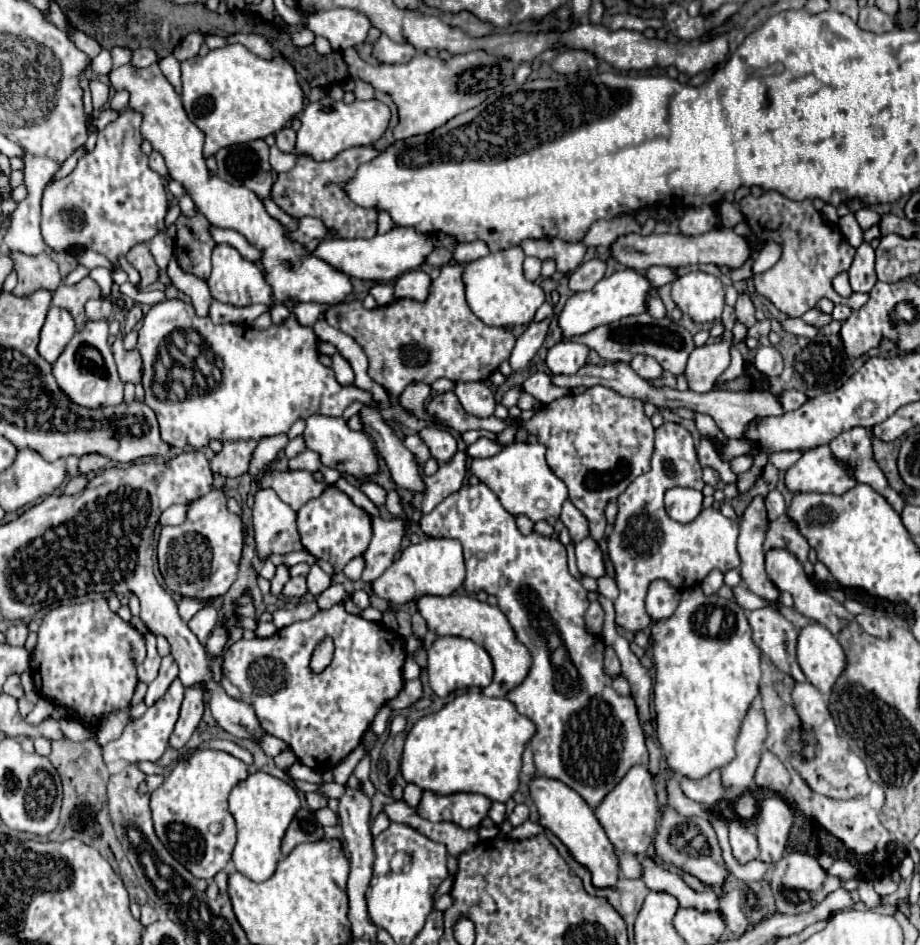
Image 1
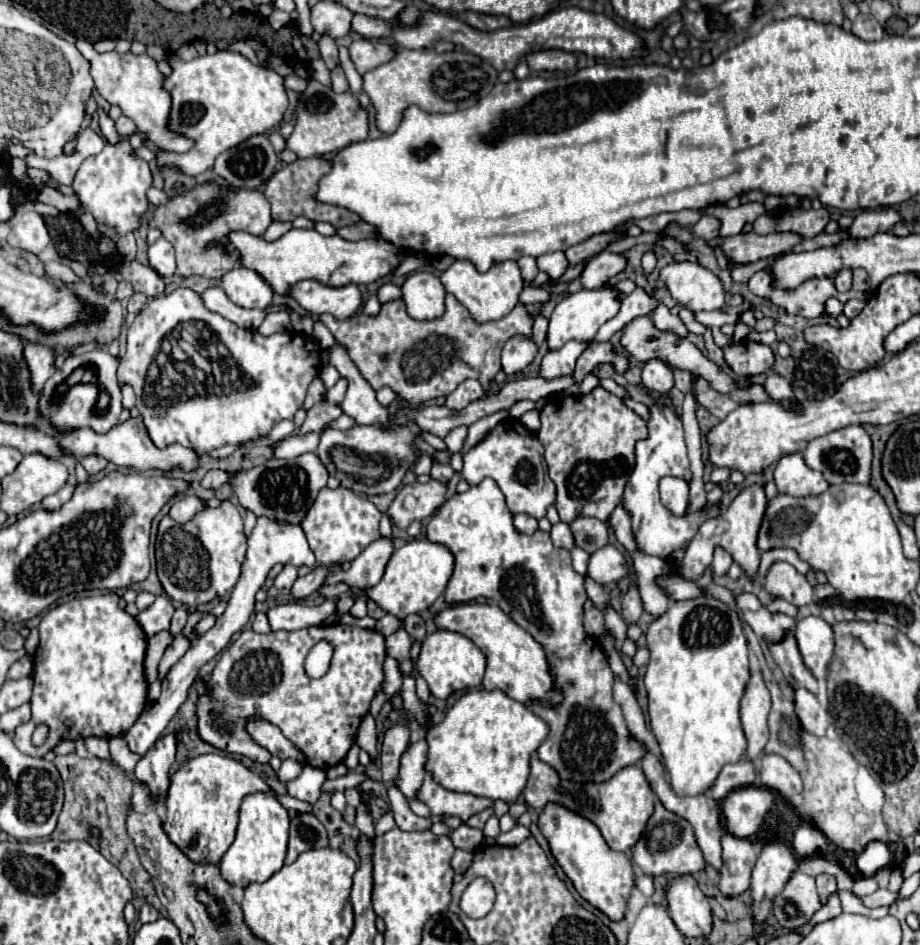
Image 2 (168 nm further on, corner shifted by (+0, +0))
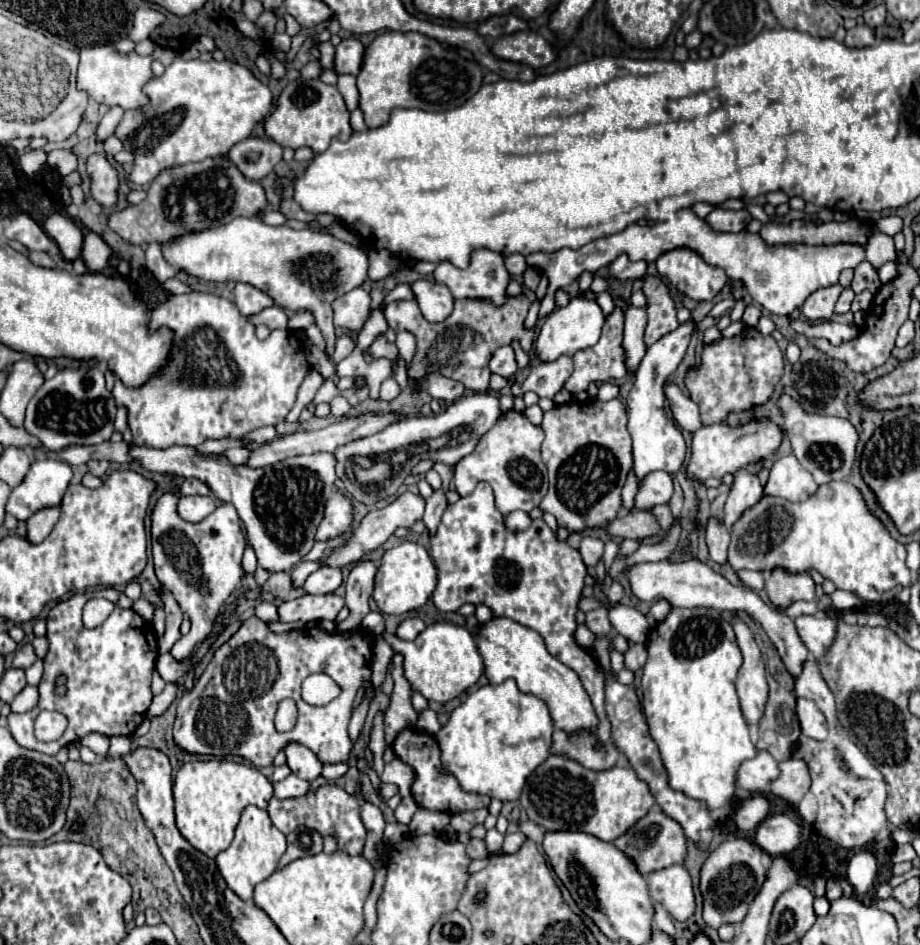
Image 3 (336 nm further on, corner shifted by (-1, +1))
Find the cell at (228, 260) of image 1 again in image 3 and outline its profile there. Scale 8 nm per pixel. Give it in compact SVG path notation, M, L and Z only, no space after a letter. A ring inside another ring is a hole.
M237 283L235 285L235 305L243 315L253 315L265 307L271 307L273 301L261 289L255 289L253 285Z

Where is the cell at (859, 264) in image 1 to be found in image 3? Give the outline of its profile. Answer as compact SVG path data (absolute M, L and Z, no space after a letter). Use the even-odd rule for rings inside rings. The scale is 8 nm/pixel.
M867 261L859 263L859 265L855 267L855 277L853 277L851 289L859 295L859 293L865 291L865 289L869 289L871 293L877 293L879 287L881 287L881 281L879 281L879 277L877 277L877 271L875 271Z

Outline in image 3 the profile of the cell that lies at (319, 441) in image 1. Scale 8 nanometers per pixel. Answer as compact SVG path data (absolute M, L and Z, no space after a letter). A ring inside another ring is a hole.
M475 393L475 395L465 395L461 397L459 401L455 401L453 405L447 407L447 411L439 413L439 415L431 415L431 417L423 417L423 415L417 415L417 417L411 417L411 419L405 419L405 421L399 421L399 423L393 423L389 425L387 429L371 435L371 437L363 437L363 439L355 439L347 445L341 445L333 451L335 459L337 459L337 477L345 481L347 485L347 491L353 495L353 499L357 501L363 501L365 505L373 505L375 501L379 499L385 499L389 495L395 495L397 489L405 483L405 477L407 477L407 471L405 471L405 465L399 473L395 473L387 483L385 487L375 493L375 495L367 495L361 491L359 485L355 485L353 481L347 479L347 473L345 473L345 461L351 459L351 457L373 457L373 455L379 455L379 453L389 453L389 451L399 451L399 449L405 449L409 445L427 445L427 459L435 459L439 463L449 463L449 465L455 465L459 459L463 459L465 455L469 455L473 451L473 447L477 445L479 437L489 431L495 421L499 419L501 411L499 411L499 399L491 393ZM439 437L443 437L443 443L441 447L435 443Z

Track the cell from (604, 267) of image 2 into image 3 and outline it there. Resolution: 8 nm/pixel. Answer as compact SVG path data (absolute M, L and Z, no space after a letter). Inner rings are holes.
M625 253L619 255L615 261L611 261L611 265L607 267L609 275L615 279L641 279L647 271L647 263L645 261L631 261Z

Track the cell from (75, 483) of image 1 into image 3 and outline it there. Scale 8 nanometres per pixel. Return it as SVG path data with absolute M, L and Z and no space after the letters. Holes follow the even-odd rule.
M59 505L39 509L37 513L33 513L31 519L27 521L27 537L29 537L29 541L31 543L41 543L51 533L51 529L55 527L55 523L59 519L59 513L61 513Z

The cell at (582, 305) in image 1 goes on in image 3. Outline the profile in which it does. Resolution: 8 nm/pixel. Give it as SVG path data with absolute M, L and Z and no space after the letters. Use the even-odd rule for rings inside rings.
M573 297L565 307L555 309L547 321L543 323L537 341L535 341L535 351L539 355L541 361L555 361L561 355L575 355L581 349L593 347L599 337L601 337L601 327L605 323L605 315L601 311L601 307L597 305L595 299L587 299L587 297Z

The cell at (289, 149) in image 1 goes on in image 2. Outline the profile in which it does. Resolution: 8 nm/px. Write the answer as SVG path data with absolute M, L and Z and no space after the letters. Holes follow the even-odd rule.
M322 158L296 160L296 162L290 162L290 164L284 164L280 170L276 170L274 176L266 182L266 188L264 188L264 196L268 198L268 202L272 206L272 218L276 222L292 222L294 218L304 216L312 222L330 222L336 228L360 222L360 216L346 210L346 208L330 206L330 204L322 204L322 202L314 200L318 178L322 178L322 174L326 174L326 170L330 170L330 162L326 162Z

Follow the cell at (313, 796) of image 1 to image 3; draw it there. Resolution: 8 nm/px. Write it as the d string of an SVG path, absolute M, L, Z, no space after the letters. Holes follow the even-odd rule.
M291 773L287 779L273 783L275 797L277 799L289 799L289 797L303 797L311 791L311 783L305 779L299 779L295 773Z

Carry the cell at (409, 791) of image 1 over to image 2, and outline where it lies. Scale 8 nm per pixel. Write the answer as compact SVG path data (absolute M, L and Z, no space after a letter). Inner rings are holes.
M418 740L406 748L406 752L400 758L400 768L398 768L398 780L396 786L400 792L410 800L416 796L416 792L422 786L424 780L424 766L426 766L426 754L428 754L428 744L426 740Z

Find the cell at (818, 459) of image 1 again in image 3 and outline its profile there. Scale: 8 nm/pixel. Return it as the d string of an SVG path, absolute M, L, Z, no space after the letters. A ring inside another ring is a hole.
M785 455L773 463L769 481L765 485L765 495L783 497L789 501L807 501L807 497L817 493L817 489L819 485L811 473L799 465L797 457Z

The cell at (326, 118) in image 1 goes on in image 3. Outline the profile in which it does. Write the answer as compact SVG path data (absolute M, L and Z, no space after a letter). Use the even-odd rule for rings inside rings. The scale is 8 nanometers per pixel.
M297 79L283 89L277 107L265 119L265 133L281 147L311 147L313 153L323 153L333 137L347 141L347 137L353 135L353 129L349 125L349 109L337 87L325 85L319 79Z

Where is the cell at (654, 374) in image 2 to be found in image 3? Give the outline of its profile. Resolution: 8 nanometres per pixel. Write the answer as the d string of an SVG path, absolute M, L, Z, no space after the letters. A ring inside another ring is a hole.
M665 383L663 393L671 405L673 417L679 423L679 427L685 431L697 431L701 427L699 407L691 401L691 397L685 395L675 383Z

